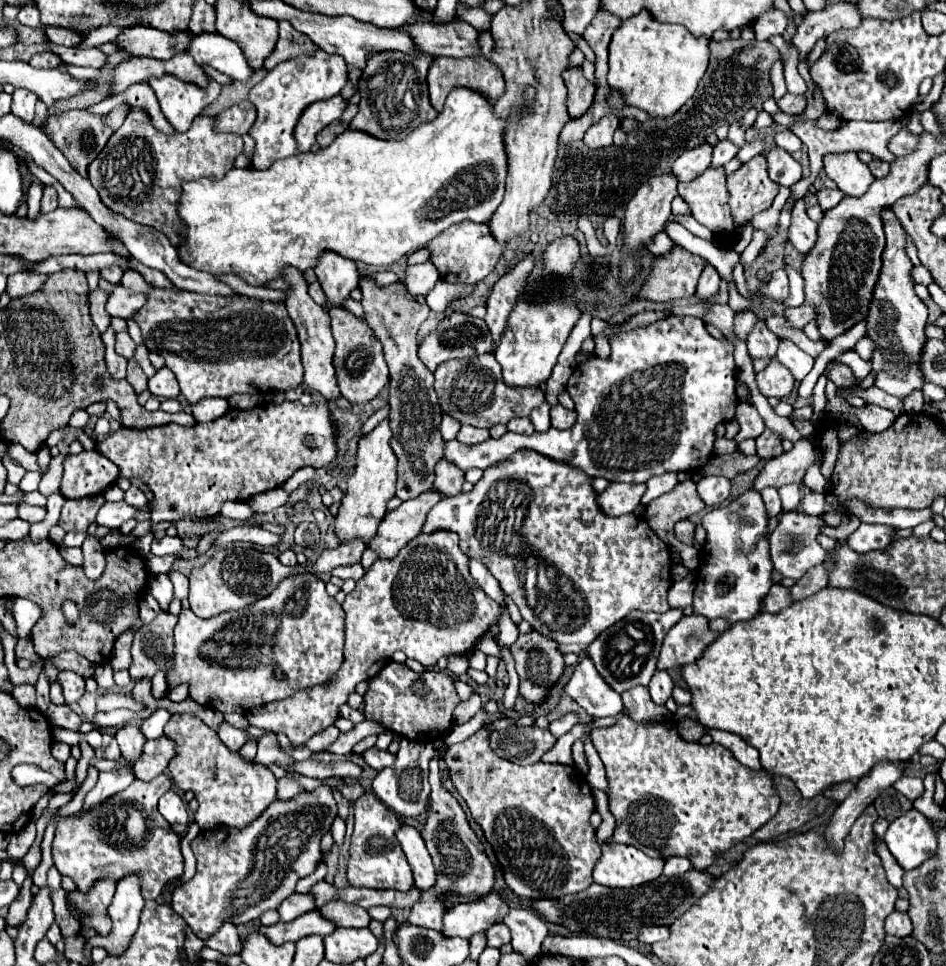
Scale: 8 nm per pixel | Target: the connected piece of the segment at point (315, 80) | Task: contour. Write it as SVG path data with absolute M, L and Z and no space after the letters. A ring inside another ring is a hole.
M317 50L315 56L299 56L287 62L281 62L271 70L257 86L253 86L249 100L257 108L257 120L253 122L249 136L255 140L255 150L251 156L251 166L257 170L269 168L275 160L289 158L299 154L297 142L293 138L293 128L301 112L313 102L333 98L347 84L347 64L341 56L329 56L323 50Z

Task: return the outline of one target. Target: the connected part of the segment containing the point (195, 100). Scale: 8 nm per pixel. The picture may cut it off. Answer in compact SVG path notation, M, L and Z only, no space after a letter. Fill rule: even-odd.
M165 74L163 78L149 78L149 86L159 100L163 116L175 128L175 132L187 132L193 118L197 118L201 110L207 108L221 92L221 84L215 80L211 80L209 88L203 90L181 82L171 74Z

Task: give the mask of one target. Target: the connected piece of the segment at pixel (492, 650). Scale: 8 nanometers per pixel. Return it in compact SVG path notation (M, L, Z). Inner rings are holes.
M482 637L477 643L477 646L475 646L475 649L482 651L486 655L501 658L500 649L494 638Z

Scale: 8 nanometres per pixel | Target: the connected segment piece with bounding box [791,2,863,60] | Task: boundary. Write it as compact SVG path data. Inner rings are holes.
M851 2L831 4L821 12L805 14L805 22L801 22L801 26L797 26L797 32L791 38L791 42L801 52L799 60L807 58L807 54L813 50L815 42L821 36L827 36L839 28L857 28L861 24L861 20L863 18L861 18L861 14L857 14L857 4L851 4Z

